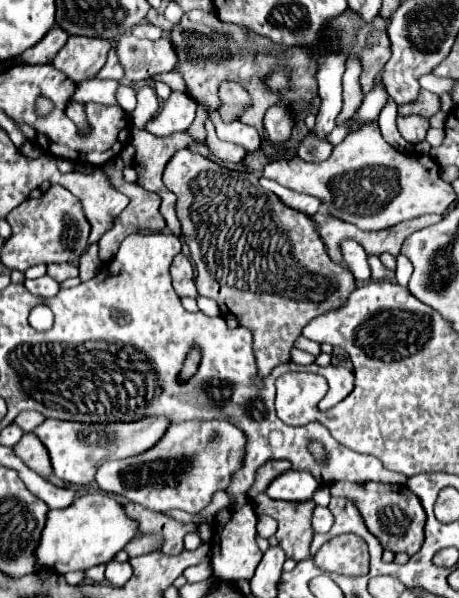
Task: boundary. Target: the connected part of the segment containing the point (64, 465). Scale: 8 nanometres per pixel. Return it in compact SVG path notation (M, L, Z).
M151 417L133 423L91 423L91 425L61 419L45 419L33 433L41 439L41 443L47 447L51 455L53 473L67 483L85 485L93 481L97 467L105 459L125 459L143 453L161 439L161 433L165 433L167 425L169 421L165 421L165 417Z

